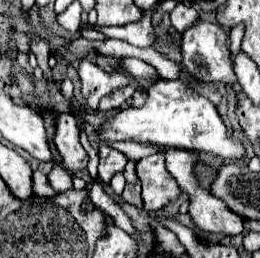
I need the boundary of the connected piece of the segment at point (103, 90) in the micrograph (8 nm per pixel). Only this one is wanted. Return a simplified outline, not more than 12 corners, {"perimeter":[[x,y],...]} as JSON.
{"perimeter":[[87,59],[78,75],[82,95],[92,109],[106,93],[128,83],[106,75]]}

